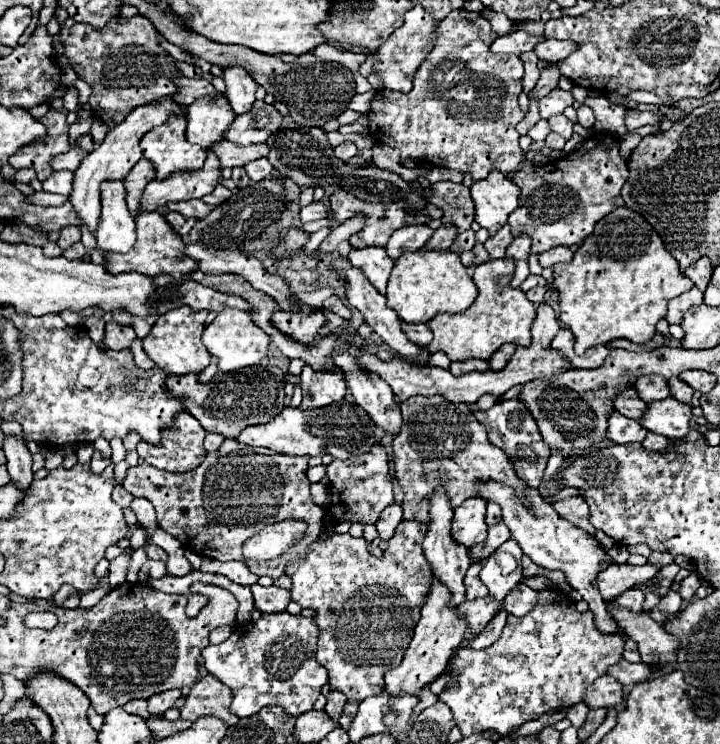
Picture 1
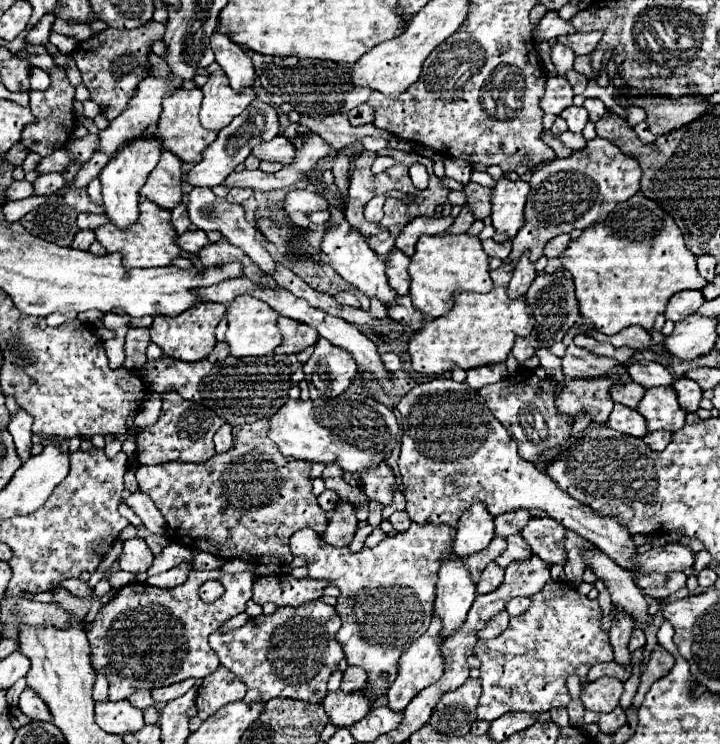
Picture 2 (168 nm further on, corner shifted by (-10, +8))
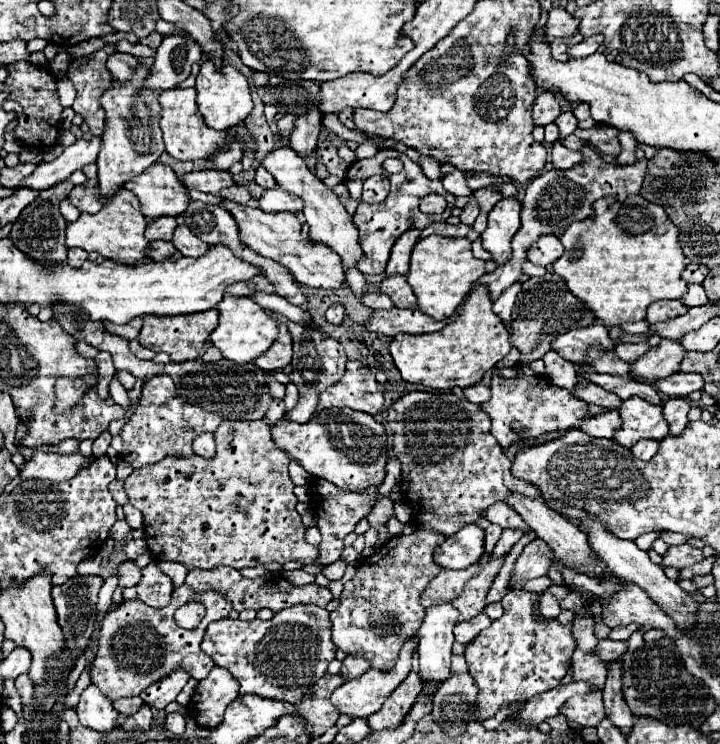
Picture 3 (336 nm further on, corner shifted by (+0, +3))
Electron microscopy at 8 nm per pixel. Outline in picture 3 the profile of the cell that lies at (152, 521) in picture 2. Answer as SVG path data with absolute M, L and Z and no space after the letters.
M126 504L124 508L124 520L128 522L128 526L130 528L142 528L144 526L144 522L142 522L142 514L140 514L140 510L136 510L132 504Z

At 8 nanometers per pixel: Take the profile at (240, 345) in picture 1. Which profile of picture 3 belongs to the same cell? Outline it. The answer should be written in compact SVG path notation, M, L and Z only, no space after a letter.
M224 294L224 300L218 304L218 312L220 312L220 324L210 334L210 342L222 352L222 356L226 360L232 360L232 362L252 362L260 354L264 354L274 344L274 340L278 338L278 322L270 314L266 314L248 296Z

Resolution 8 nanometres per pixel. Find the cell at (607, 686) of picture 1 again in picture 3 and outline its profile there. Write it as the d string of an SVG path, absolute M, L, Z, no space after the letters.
M588 692L576 694L562 706L562 716L576 722L580 728L596 726L604 718L604 704L602 692Z

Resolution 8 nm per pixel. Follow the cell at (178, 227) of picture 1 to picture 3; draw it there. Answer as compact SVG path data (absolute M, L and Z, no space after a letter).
M164 216L164 218L154 220L154 222L146 228L144 236L146 236L150 242L154 242L154 240L166 240L166 242L170 242L170 240L172 240L172 232L174 232L176 226L178 226L178 224L176 224L176 218Z

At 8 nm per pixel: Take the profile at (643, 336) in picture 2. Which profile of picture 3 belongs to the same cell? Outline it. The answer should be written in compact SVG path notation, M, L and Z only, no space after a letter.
M592 324L588 328L578 328L578 330L570 330L562 336L558 336L554 340L554 344L550 344L550 348L554 352L558 352L564 360L570 360L574 364L582 362L588 348L592 344L600 344L604 350L612 350L614 342L608 336L608 330L602 324Z

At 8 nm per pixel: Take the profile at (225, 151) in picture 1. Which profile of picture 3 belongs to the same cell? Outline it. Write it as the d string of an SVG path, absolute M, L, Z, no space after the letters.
M278 148L278 150L270 152L264 158L262 166L274 176L274 180L280 188L284 188L286 192L296 194L304 200L302 212L310 226L310 238L314 242L322 242L322 244L330 246L336 254L340 254L344 268L356 266L356 262L364 256L360 250L360 244L358 244L358 230L352 224L352 218L346 212L346 208L342 206L342 202L338 200L338 196L328 186L324 186L322 180L316 178L316 174L306 166L306 162L292 148Z

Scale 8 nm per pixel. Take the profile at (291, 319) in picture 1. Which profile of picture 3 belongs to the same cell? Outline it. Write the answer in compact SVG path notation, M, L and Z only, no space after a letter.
M280 324L280 334L276 342L262 356L258 356L254 364L264 372L278 372L284 366L288 366L290 360L292 360L292 338L286 324Z

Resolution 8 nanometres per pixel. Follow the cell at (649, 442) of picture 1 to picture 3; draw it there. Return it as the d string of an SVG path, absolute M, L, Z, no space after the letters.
M640 440L638 444L634 444L630 448L630 452L634 454L634 458L640 458L640 460L648 462L658 452L658 442L654 442L654 440Z

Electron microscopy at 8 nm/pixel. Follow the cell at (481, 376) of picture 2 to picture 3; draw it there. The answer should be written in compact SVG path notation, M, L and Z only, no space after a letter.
M478 382L478 384L470 386L470 388L466 388L464 394L474 404L484 404L486 400L490 400L490 388L488 388L486 382Z

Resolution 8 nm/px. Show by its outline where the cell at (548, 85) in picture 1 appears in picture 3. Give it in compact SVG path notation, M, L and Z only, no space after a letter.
M576 32L574 36L570 36L570 38L556 38L552 44L550 44L550 48L552 48L552 56L556 58L556 60L568 60L570 56L568 56L568 48L570 46L574 46L574 44L578 44L578 42L582 42L584 40L584 36L580 34L580 32Z

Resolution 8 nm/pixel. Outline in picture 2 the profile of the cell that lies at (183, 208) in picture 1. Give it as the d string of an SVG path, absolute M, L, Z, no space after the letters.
M192 189L186 197L186 207L188 207L188 215L192 219L192 223L198 227L198 229L204 229L204 231L218 231L222 233L222 237L232 243L234 247L240 247L264 273L272 273L274 271L274 259L272 255L256 241L256 227L250 225L244 217L244 209L242 205L234 205L234 203L228 203L226 199L214 195L210 189Z

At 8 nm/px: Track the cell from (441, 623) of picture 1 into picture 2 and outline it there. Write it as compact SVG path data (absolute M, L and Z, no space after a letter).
M438 615L432 617L430 627L426 629L426 633L422 637L418 637L400 657L400 673L394 681L394 685L388 689L386 699L388 699L388 707L392 711L402 711L416 693L420 693L424 687L432 685L434 681L438 681L444 675L444 655L442 655L442 621Z

